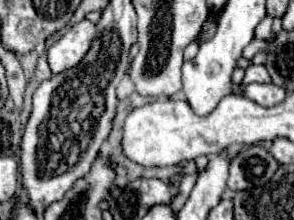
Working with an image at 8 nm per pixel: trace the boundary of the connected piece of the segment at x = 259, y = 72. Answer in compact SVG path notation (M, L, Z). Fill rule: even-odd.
M251 65L251 67L247 67L245 79L237 85L235 93L241 95L245 91L245 85L251 85L251 83L269 83L269 81L271 81L271 77L269 77L265 65Z

